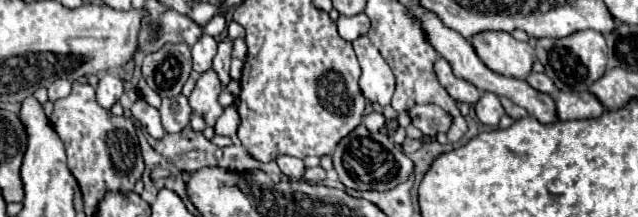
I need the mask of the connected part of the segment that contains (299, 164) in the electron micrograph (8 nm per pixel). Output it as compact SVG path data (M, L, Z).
M279 155L275 161L277 161L279 169L281 169L287 177L301 179L303 173L305 173L305 165L303 165L303 161L297 159L297 157L291 157L291 155Z

